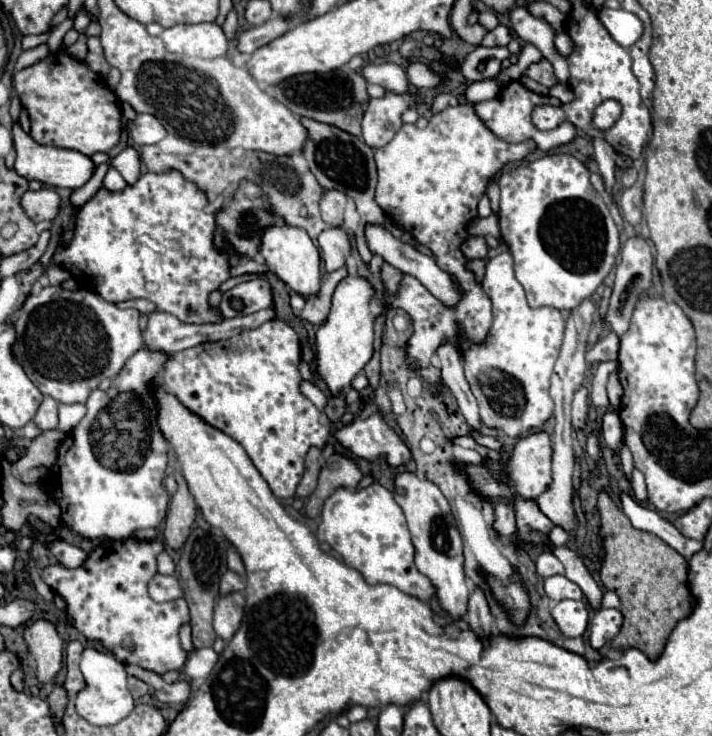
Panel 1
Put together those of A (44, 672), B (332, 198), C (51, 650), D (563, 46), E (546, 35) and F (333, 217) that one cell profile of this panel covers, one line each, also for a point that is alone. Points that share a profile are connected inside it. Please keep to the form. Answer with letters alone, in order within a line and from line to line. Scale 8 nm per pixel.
A C
B F
D
E

